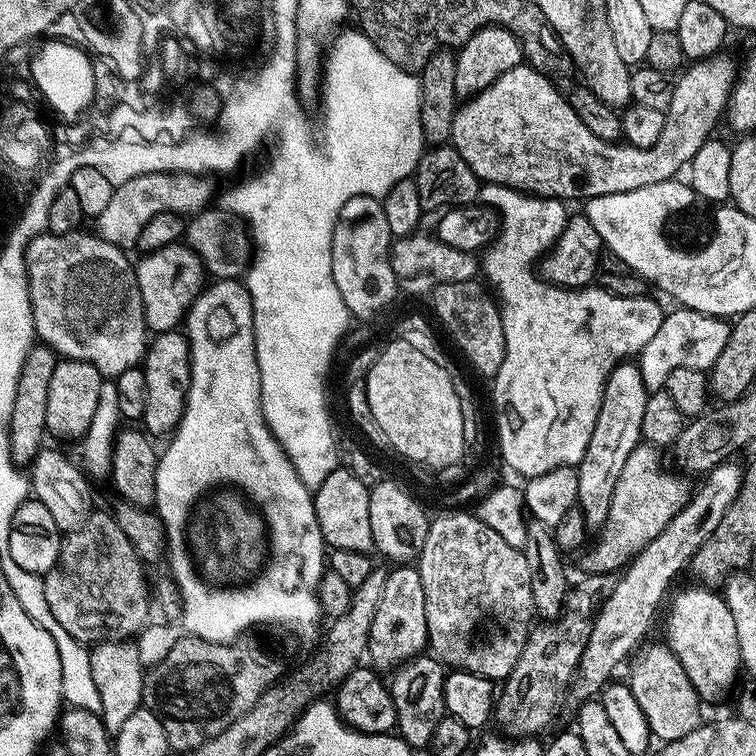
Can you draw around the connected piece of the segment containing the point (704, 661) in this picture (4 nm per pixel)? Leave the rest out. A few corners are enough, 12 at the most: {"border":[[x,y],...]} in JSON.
{"border":[[684,588],[664,620],[701,701],[741,675],[738,634],[719,591]]}

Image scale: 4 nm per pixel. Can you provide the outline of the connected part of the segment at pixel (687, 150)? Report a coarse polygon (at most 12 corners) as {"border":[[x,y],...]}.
{"border":[[527,62],[457,107],[484,184],[583,202],[687,169],[738,64],[689,63],[649,148],[582,126]]}

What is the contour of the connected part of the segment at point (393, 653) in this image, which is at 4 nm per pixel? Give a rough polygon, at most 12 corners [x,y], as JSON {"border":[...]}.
{"border":[[393,567],[367,655],[395,669],[427,648],[419,567]]}

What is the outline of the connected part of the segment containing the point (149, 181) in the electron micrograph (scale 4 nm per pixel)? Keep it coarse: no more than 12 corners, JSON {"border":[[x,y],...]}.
{"border":[[159,170],[117,184],[95,235],[135,249],[154,214],[213,203],[207,175]]}

